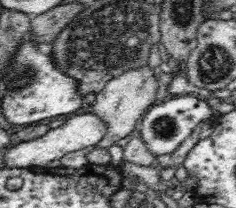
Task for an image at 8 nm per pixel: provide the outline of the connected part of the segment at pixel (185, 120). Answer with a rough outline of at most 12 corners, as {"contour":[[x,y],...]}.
{"contour":[[169,96],[138,123],[150,152],[174,151],[210,115],[206,99]]}

